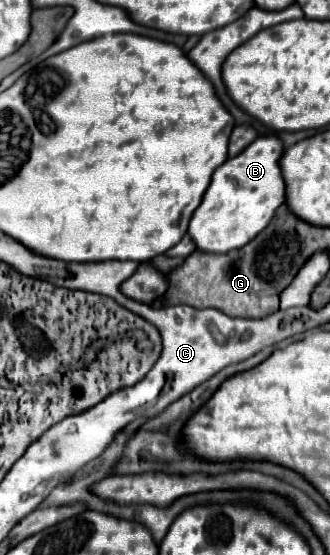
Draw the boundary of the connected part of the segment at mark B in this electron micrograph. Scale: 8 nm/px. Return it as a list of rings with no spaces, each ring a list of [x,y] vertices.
[[[275,135],[257,137],[243,153],[227,159],[215,169],[211,185],[207,187],[205,197],[195,209],[187,229],[197,251],[227,253],[231,249],[239,249],[269,225],[275,209],[283,203],[285,185],[279,173],[281,155],[283,145]]]

